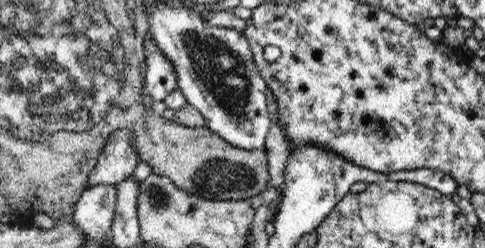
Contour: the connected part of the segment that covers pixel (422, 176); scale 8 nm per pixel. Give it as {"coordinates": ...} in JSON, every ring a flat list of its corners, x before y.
{"coordinates":[[429,168,393,172,385,178,393,182,407,181,422,184,449,196,456,192,456,188,458,187,458,184,449,174,445,174,441,170,432,170]]}

